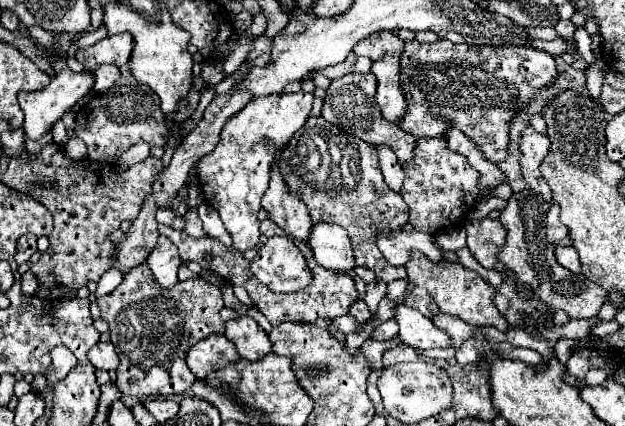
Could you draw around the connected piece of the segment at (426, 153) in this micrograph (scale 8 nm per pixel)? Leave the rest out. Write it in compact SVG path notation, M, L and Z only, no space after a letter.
M418 139L414 149L414 161L410 165L404 165L406 179L402 185L402 199L408 203L410 209L410 223L416 231L424 233L438 233L438 229L450 227L458 223L460 219L466 219L466 215L474 209L476 199L486 191L478 189L478 173L466 165L464 157L458 157L458 153L450 153L446 147L446 141L438 139Z

